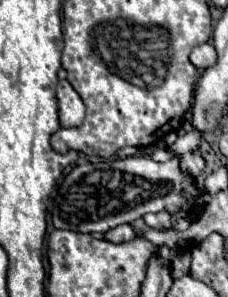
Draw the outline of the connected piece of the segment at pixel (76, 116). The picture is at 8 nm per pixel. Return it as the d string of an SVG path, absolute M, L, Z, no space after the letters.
M59 80L57 86L57 98L59 98L59 116L63 126L79 126L85 118L85 104L81 96L75 92L75 88L67 80Z

